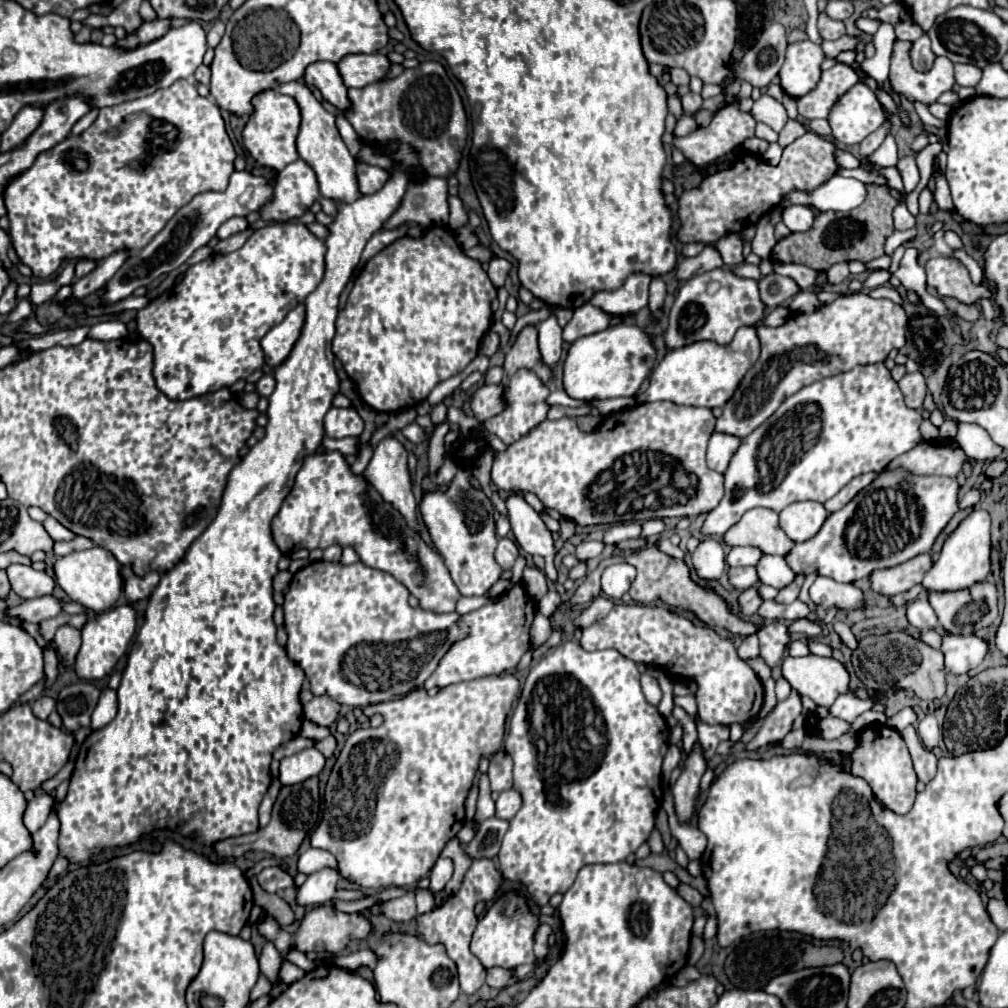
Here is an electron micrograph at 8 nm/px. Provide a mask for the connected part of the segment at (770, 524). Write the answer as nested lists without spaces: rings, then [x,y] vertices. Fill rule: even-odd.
[[[768,508],[748,510],[742,520],[726,532],[724,542],[730,546],[754,546],[764,554],[778,554],[782,558],[794,548],[794,542],[778,526],[778,514]]]

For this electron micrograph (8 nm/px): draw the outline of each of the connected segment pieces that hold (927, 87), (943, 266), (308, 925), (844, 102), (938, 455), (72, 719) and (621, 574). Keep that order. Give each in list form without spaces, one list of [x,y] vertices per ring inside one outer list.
[[[896,40],[890,64],[890,84],[896,94],[908,96],[908,100],[920,100],[932,104],[936,98],[954,88],[954,64],[946,58],[936,58],[930,72],[916,72],[910,64],[910,42]]]
[[[930,258],[924,268],[928,286],[936,286],[940,298],[954,298],[966,306],[980,306],[984,298],[994,298],[994,292],[988,286],[972,282],[968,268],[958,258]]]
[[[322,904],[322,906],[314,906],[312,910],[308,910],[306,916],[302,918],[302,922],[294,934],[294,948],[298,952],[338,954],[348,946],[350,938],[366,938],[368,934],[370,934],[370,924],[368,924],[366,916],[336,912],[332,904]]]
[[[854,84],[846,96],[838,98],[838,104],[830,110],[828,122],[832,128],[832,138],[838,144],[860,144],[868,134],[884,124],[884,112],[876,94],[864,86]]]
[[[920,444],[910,452],[898,456],[888,468],[904,466],[912,474],[938,474],[956,476],[962,470],[962,462],[970,460],[962,450],[950,450],[934,444]]]
[[[86,680],[70,684],[58,694],[58,714],[68,732],[76,732],[82,726],[90,726],[90,716],[100,700],[100,690]]]
[[[624,562],[622,564],[612,564],[602,574],[602,592],[608,598],[618,602],[628,592],[634,578],[636,578],[636,568],[634,566],[624,564]]]

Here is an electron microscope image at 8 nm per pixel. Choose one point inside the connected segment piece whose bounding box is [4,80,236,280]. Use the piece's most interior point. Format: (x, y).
(115, 186)

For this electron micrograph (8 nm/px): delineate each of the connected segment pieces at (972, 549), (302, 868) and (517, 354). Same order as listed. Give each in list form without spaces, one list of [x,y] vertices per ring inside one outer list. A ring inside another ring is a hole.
[[[974,508],[970,516],[966,516],[960,526],[946,538],[940,558],[934,562],[934,566],[924,574],[922,586],[926,590],[943,592],[946,590],[962,590],[981,582],[990,572],[990,514],[982,508]]]
[[[308,848],[308,850],[306,850],[304,854],[300,854],[300,858],[298,858],[298,872],[306,874],[306,876],[310,876],[310,874],[314,874],[314,872],[326,868],[326,866],[338,870],[338,868],[336,868],[336,866],[338,866],[336,858],[334,858],[330,852],[320,850],[320,848]]]
[[[524,326],[522,332],[516,336],[512,348],[506,352],[506,360],[504,360],[506,374],[512,376],[520,368],[528,368],[536,372],[538,378],[544,380],[544,384],[552,376],[550,368],[542,362],[542,356],[538,352],[538,330],[534,326]]]

